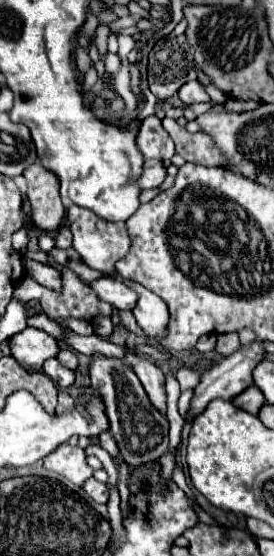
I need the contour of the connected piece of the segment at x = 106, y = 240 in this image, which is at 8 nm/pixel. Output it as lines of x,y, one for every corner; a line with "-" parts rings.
70,205
66,211
66,221
70,225
70,231
74,235
74,249
80,253
84,263
92,269
100,269
102,273
110,275
114,271
114,265
118,259
122,259
128,253
128,235
124,223
108,223
106,219
100,219
94,215
94,211
86,211
82,207

